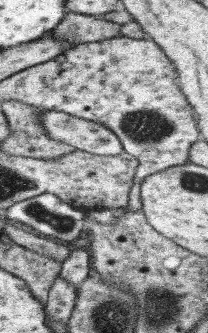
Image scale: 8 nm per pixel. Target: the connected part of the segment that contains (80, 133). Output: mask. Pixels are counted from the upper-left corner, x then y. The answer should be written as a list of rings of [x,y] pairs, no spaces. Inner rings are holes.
[[[43,110],[38,125],[47,137],[79,151],[105,156],[123,152],[117,136],[102,123],[81,119],[62,111]]]

